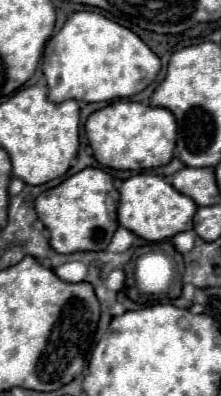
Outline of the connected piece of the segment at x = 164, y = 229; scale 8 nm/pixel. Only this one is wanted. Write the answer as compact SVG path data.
M136 174L120 186L118 222L120 226L134 232L136 236L150 242L158 242L158 240L172 238L178 232L192 230L192 216L196 208L198 206L194 204L194 200L176 192L166 178L156 174Z

